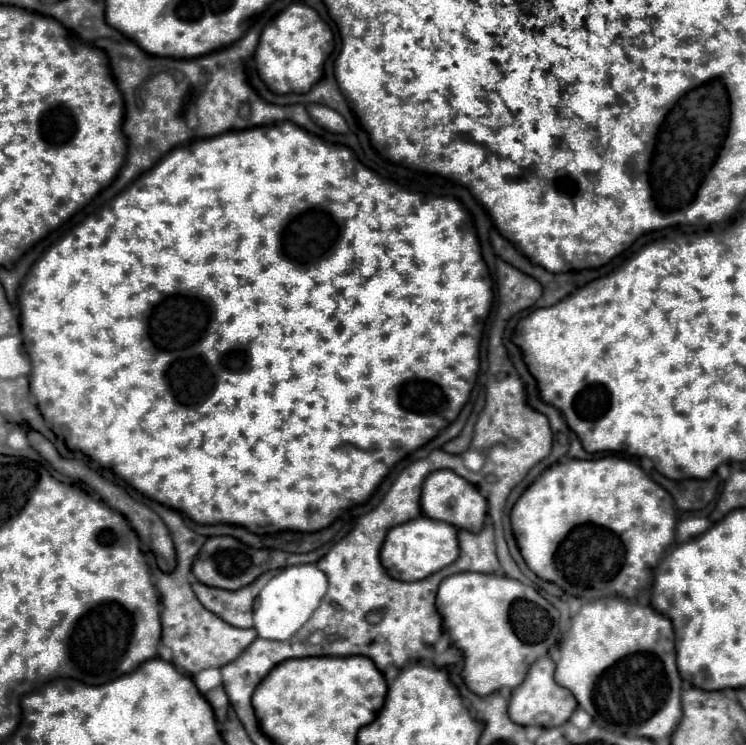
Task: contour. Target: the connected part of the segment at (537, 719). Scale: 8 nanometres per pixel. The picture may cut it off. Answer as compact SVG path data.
M543 656L529 666L525 680L513 690L511 700L509 700L509 718L513 722L517 722L521 726L551 728L551 726L563 724L571 718L573 710L577 708L577 700L567 688L559 686L553 680L553 670L555 670L555 662L551 660L551 656Z

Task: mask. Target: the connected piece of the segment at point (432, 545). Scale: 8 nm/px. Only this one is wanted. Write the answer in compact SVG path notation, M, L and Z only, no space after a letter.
M419 516L409 522L403 522L395 528L389 530L383 550L381 550L381 560L387 572L405 582L415 582L423 580L441 568L449 566L455 562L459 556L459 542L457 542L457 528L449 522L439 522L429 516Z

